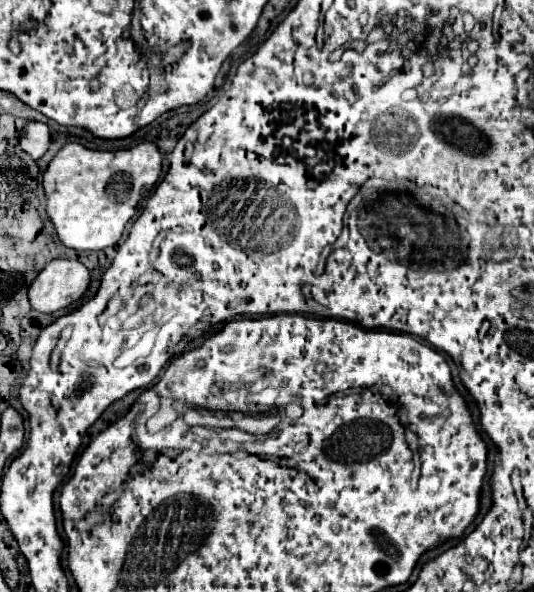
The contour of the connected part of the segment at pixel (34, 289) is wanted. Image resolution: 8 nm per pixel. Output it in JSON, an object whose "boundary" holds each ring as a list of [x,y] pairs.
{"boundary":[[[54,259],[30,283],[28,301],[40,313],[54,313],[76,303],[88,289],[90,273],[80,261]]]}

